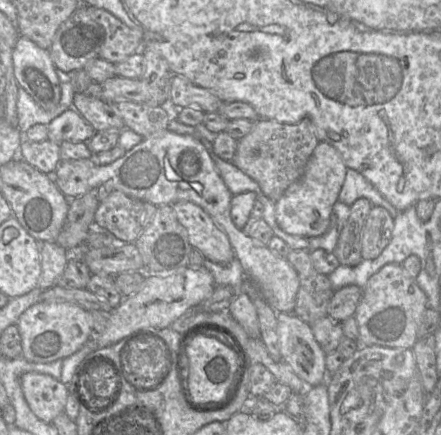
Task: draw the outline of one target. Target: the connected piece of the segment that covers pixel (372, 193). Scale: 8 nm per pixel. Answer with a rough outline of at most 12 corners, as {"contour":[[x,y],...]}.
{"contour":[[347,169],[338,201],[350,206],[366,198],[399,212],[363,175]]}

